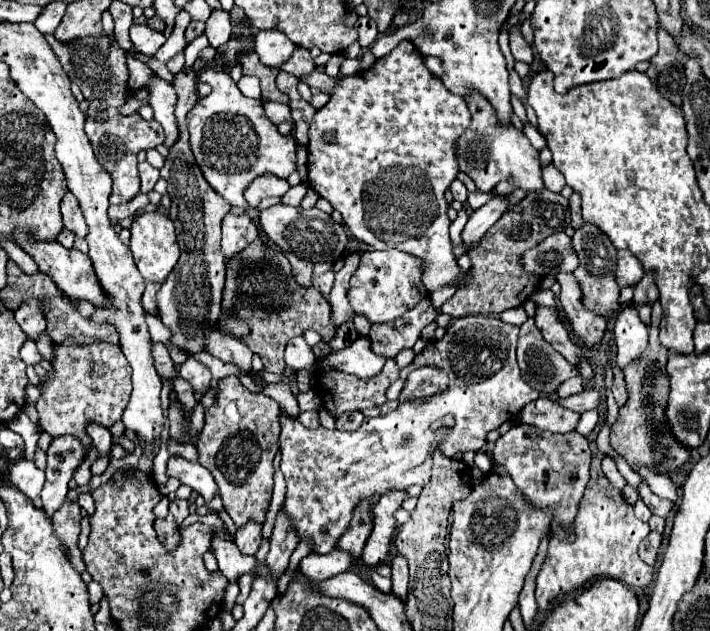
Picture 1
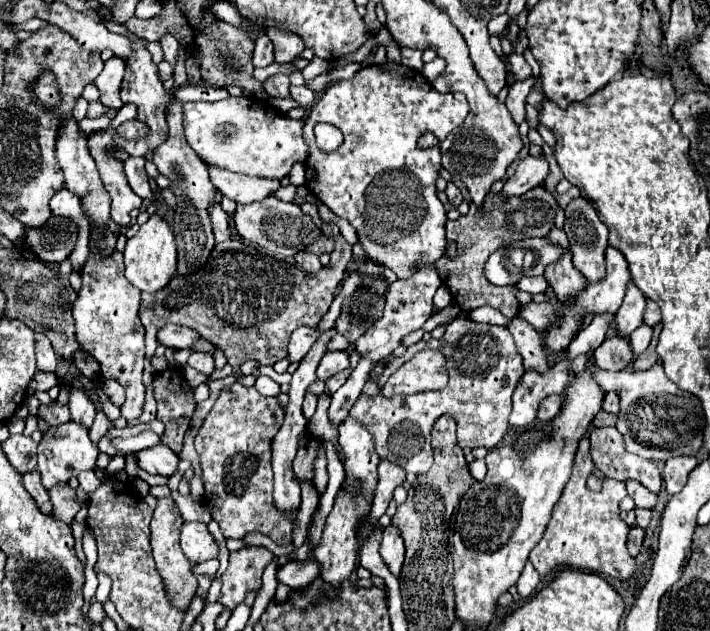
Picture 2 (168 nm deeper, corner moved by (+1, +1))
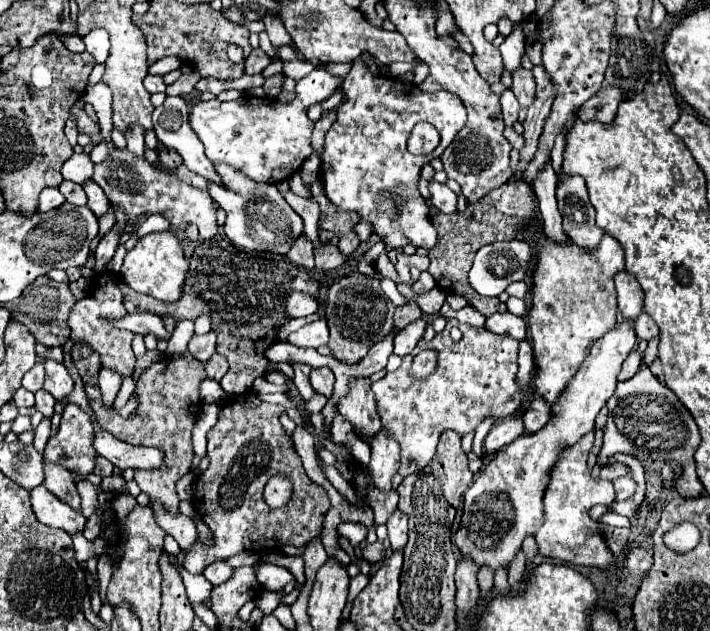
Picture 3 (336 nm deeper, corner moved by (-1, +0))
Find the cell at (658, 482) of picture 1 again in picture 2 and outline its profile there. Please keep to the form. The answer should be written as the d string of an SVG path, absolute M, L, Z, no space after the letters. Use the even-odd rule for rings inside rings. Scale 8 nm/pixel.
M614 427L592 429L590 453L592 453L592 461L596 461L596 467L606 477L612 477L616 481L634 479L640 481L644 487L648 487L652 493L660 491L662 487L660 469L652 461L628 453L624 449L622 435L616 433Z

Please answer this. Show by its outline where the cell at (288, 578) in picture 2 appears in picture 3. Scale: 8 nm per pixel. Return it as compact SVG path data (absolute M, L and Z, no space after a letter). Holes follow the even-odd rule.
M262 562L256 570L256 576L260 580L260 584L270 590L270 592L278 592L282 590L286 584L294 582L296 578L292 576L290 570L282 568L282 566L276 566L276 564L268 564L268 562Z

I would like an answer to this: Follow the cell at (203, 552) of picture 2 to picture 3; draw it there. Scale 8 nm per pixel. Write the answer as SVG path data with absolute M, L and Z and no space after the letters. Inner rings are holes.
M150 500L150 508L154 512L156 522L166 530L166 534L170 534L180 544L180 548L184 552L188 552L194 546L194 542L198 540L198 530L196 530L194 520L188 516L168 514L158 500Z

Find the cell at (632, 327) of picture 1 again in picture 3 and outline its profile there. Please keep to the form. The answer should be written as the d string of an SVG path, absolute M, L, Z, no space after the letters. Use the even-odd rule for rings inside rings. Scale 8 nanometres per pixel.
M626 270L618 272L614 282L616 282L616 292L618 292L618 308L624 320L634 322L644 310L644 292L638 286L638 280Z

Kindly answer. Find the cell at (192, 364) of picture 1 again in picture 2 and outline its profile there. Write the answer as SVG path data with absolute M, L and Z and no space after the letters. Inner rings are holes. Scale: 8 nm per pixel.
M192 353L188 359L188 365L198 369L204 375L210 375L214 371L214 359L210 353Z

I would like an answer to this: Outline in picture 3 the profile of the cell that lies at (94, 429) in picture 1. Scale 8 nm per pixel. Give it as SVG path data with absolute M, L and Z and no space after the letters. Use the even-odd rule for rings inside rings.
M46 360L46 382L44 382L44 388L56 398L56 400L62 400L66 398L68 394L72 394L74 390L74 380L72 376L68 374L66 366L64 364L58 364L58 362L52 362L52 360Z

